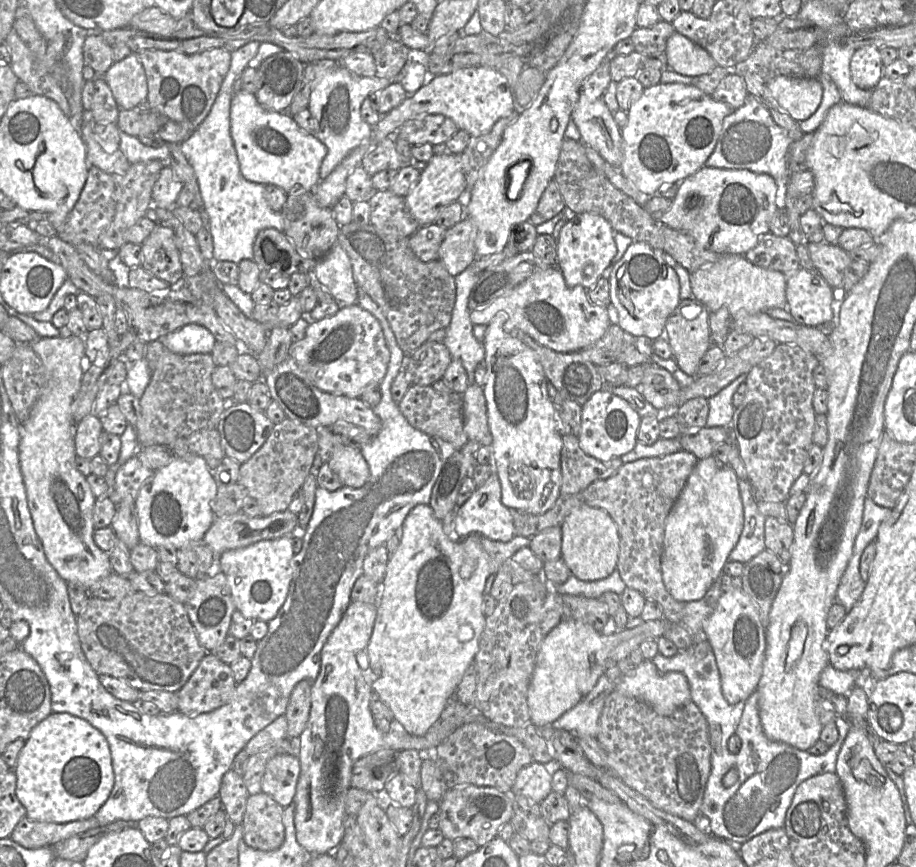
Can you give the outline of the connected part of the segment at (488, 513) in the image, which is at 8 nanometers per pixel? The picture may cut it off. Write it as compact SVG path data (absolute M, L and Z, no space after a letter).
M495 467L486 482L476 488L467 501L457 508L454 522L456 539L474 534L493 541L509 542L515 535L513 517L510 510L501 502L501 485Z

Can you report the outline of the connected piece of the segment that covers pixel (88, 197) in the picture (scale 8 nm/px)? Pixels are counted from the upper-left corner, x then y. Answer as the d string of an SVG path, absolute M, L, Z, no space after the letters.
M91 166L79 199L68 214L32 211L29 214L27 225L33 226L40 221L47 221L56 229L57 236L65 242L70 244L89 243L94 247L99 247L99 238L110 226L115 212L115 185L112 176L98 167Z

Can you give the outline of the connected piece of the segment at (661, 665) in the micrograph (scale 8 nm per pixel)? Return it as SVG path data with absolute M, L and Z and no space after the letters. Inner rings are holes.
M722 570L701 599L685 603L681 623L668 623L668 630L664 636L675 644L679 652L672 657L665 657L657 653L651 661L661 672L675 671L686 676L690 687L691 700L698 706L708 721L711 746L711 772L707 780L700 814L708 818L709 832L715 837L728 841L730 844L743 844L769 829L784 827L787 809L797 787L804 780L819 773L835 772L837 755L848 733L849 722L845 717L836 714L834 722L838 730L838 739L834 744L828 746L828 750L824 754L812 755L807 750L800 750L789 744L772 741L766 737L759 716L758 693L756 690L745 702L740 701L736 704L727 702L722 693L720 673L713 651L707 651L703 659L696 659L693 654L694 644L703 643L706 640L703 625L705 620L715 611L718 600L723 593L721 587L721 576L723 574L724 571ZM734 733L738 734L742 742L742 746L736 754L731 753L728 749L728 739ZM731 769L737 770L738 780L732 786L725 787L722 780Z

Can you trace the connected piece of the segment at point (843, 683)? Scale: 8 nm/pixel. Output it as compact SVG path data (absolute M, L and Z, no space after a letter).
M828 664L820 675L820 686L836 694L846 695L854 686L870 688L874 676L868 671L842 671Z

